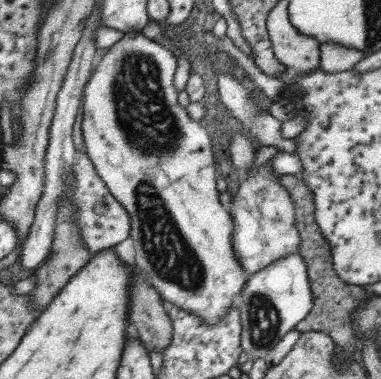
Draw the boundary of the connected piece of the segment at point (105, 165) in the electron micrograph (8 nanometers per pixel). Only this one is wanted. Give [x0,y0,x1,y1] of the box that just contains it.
[82,32,248,326]

